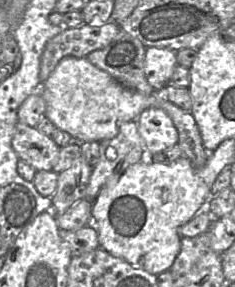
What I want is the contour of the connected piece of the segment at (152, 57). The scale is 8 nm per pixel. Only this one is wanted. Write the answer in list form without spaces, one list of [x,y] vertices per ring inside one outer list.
[[[156,46],[147,47],[144,71],[154,90],[161,90],[168,84],[177,65],[176,51]]]

